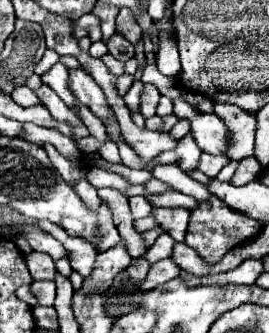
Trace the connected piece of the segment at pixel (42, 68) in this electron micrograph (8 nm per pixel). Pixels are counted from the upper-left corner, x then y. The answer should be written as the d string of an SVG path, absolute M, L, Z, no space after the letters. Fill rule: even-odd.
M46 49L46 53L44 53L44 57L40 59L40 63L34 67L34 73L44 75L44 73L54 65L54 63L58 63L58 59L60 59L60 55L58 55L58 53L54 53L54 51Z

